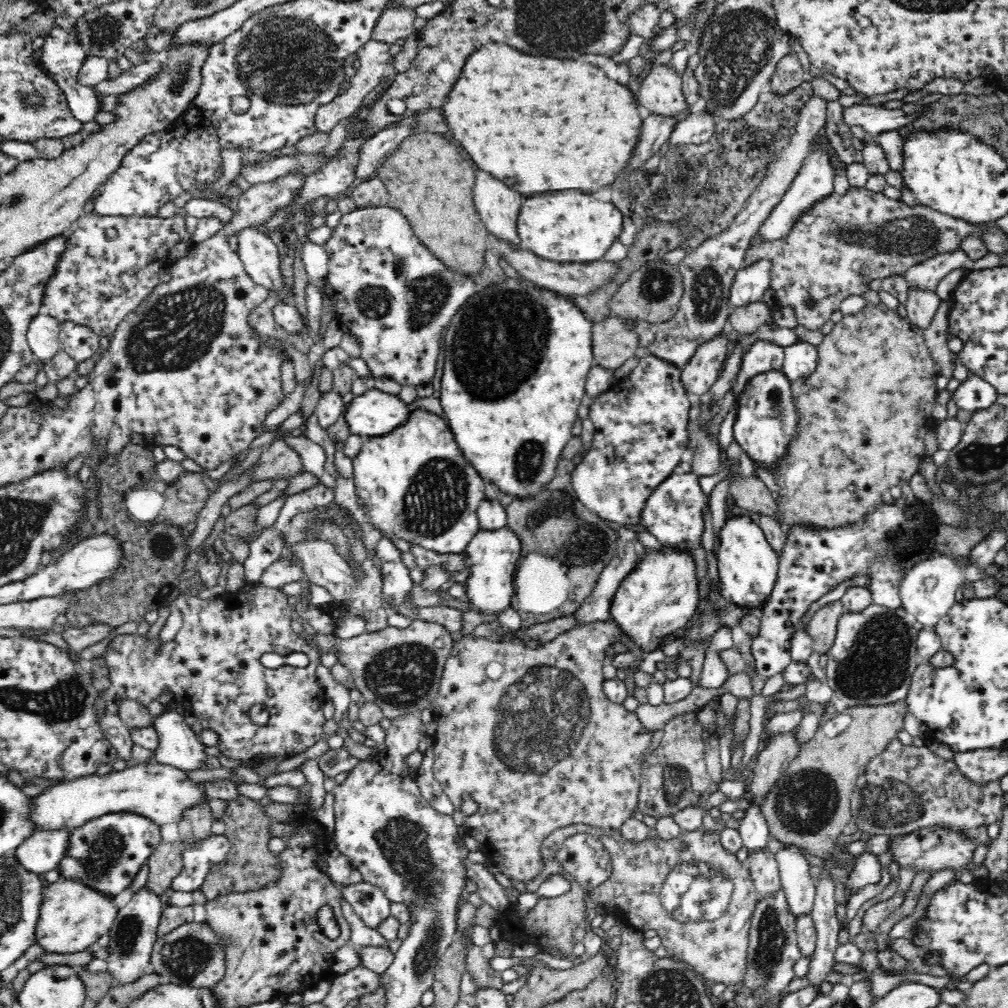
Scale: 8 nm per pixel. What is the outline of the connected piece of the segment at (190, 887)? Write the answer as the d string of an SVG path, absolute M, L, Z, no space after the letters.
M212 835L200 844L184 844L183 867L174 877L171 887L180 892L194 892L201 888L214 866L224 862L231 844L225 835Z

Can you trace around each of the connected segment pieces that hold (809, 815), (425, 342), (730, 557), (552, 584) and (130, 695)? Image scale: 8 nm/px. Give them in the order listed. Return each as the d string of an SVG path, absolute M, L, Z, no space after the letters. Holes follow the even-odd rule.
M898 700L892 704L880 706L841 707L829 717L822 717L817 734L812 738L813 742L801 746L796 758L790 762L788 770L770 790L770 794L759 803L769 827L769 835L782 843L796 843L805 848L808 854L814 854L822 861L830 862L834 858L832 852L836 848L837 836L847 828L852 819L850 798L855 778L872 757L886 750L895 740L894 738L897 738L896 736L902 731L902 728L904 729L904 718L908 714L911 714L911 711L906 700ZM840 713L850 716L850 724L836 736L830 736L830 732L828 732L829 717L838 722Z
M391 205L362 208L351 214L342 215L339 224L333 228L332 236L324 244L324 248L328 251L329 274L327 275L327 280L333 290L332 298L336 302L333 308L337 310L336 316L347 327L348 333L359 339L362 346L362 356L360 357L366 361L366 365L372 371L372 376L374 376L375 380L377 378L389 378L402 386L418 386L430 382L436 370L444 327L450 324L451 318L466 304L466 301L477 293L475 278L456 276L456 273L452 274L452 270L448 270L440 260L436 260L436 256L416 238L409 221Z
M744 513L729 516L721 528L720 541L716 556L718 589L722 600L742 608L764 606L774 590L779 570L779 555L768 542L764 531Z
M577 458L568 464L560 460L556 468L557 476L546 486L546 489L532 497L516 497L505 507L507 518L505 527L518 537L521 546L513 578L515 596L511 606L520 614L522 629L576 613L586 597L594 590L604 567L608 566L615 555L618 538L616 530L596 513L588 510L576 495L572 472L577 463Z
M260 584L247 585L236 593L228 593L228 598L223 597L224 610L216 610L212 618L204 618L207 598L201 594L181 594L174 605L182 614L182 626L173 640L162 642L160 631L154 632L154 628L144 636L137 633L118 635L106 646L106 668L118 698L138 702L138 705L146 709L152 702L158 702L164 696L186 700L192 704L193 714L206 719L209 729L218 735L216 747L219 750L229 758L237 760L270 759L270 764L266 768L256 769L256 773L261 777L274 775L276 771L270 769L272 765L278 766L284 760L327 738L323 733L323 725L326 722L323 703L326 697L316 677L320 654L310 645L306 645L302 637L290 628L293 609L287 603L288 596L279 589L266 588ZM296 652L308 656L307 666L298 668L292 664L284 664L278 668L268 668L262 664L264 654L280 654L286 658ZM256 704L268 710L268 724L256 724L252 721L250 710Z

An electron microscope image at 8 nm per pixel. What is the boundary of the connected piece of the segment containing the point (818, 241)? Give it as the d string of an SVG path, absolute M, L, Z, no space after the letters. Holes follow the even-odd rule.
M850 187L846 194L836 194L832 192L829 195L824 195L822 200L812 203L812 208L804 210L796 216L792 228L790 228L790 234L786 238L780 238L780 240L765 240L762 234L756 234L750 242L750 246L745 250L745 255L743 256L742 265L745 267L754 266L760 262L760 260L767 260L772 262L772 268L770 268L771 277L771 289L774 292L774 296L778 296L778 302L780 306L784 308L792 308L794 314L797 318L798 324L804 326L808 330L822 330L826 322L830 320L830 316L840 308L842 300L846 300L848 296L864 296L866 292L871 293L870 282L872 280L878 280L878 278L886 279L889 277L901 277L904 272L907 272L912 266L920 265L922 262L928 261L929 259L935 258L938 254L951 254L960 250L962 242L968 239L971 235L972 237L978 237L982 243L984 243L984 228L982 226L971 226L968 222L960 221L959 219L950 217L946 214L942 214L938 210L934 210L930 206L924 203L918 204L906 204L900 198L892 199L889 198L884 191L882 192L872 192L866 187ZM808 300L813 302L813 305L808 305Z

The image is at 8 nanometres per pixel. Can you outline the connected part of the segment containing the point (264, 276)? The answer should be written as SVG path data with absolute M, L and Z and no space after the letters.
M256 227L244 228L238 234L237 252L245 272L255 284L278 296L282 304L296 304L294 285L286 284L280 268L283 260L280 260L278 246L267 234L259 232Z

